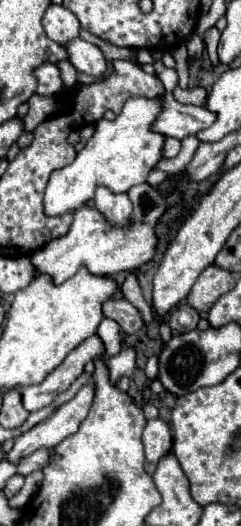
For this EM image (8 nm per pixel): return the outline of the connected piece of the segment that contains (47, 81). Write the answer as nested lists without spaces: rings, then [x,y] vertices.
[[[43,64],[35,70],[35,76],[39,80],[37,86],[37,94],[43,96],[51,96],[51,94],[59,94],[63,90],[63,80],[61,80],[61,72],[55,64]]]

